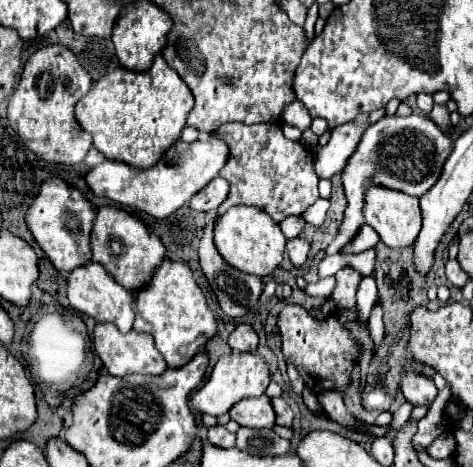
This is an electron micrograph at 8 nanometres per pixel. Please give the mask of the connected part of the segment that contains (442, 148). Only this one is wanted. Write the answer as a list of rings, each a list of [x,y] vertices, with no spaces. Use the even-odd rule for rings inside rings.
[[[411,114],[407,118],[387,116],[371,124],[369,130],[363,134],[353,158],[349,158],[349,166],[345,166],[343,170],[343,186],[345,186],[349,206],[345,210],[345,220],[341,224],[337,238],[327,246],[325,252],[337,254],[341,246],[345,246],[345,242],[349,242],[349,238],[353,238],[353,234],[357,234],[357,230],[365,222],[361,214],[365,186],[379,184],[379,186],[395,188],[419,198],[433,186],[433,182],[437,182],[441,168],[447,156],[451,154],[451,150],[453,150],[451,138],[445,136],[435,126],[433,120],[421,114]]]

